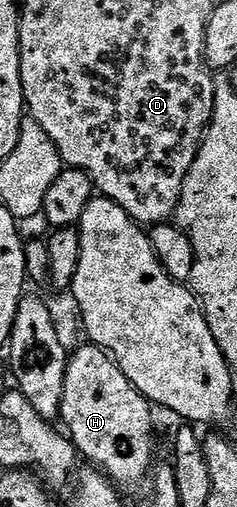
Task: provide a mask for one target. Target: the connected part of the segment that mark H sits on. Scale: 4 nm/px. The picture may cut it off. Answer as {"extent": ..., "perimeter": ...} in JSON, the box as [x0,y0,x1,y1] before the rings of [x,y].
{"extent":[59,344,156,491],"perimeter":[[[91,344],[71,351],[59,421],[64,422],[63,429],[79,457],[107,474],[121,491],[138,489],[153,473],[156,426],[152,423],[152,413],[152,403],[130,384],[130,380],[126,380],[122,368],[118,368],[106,351]]]}

